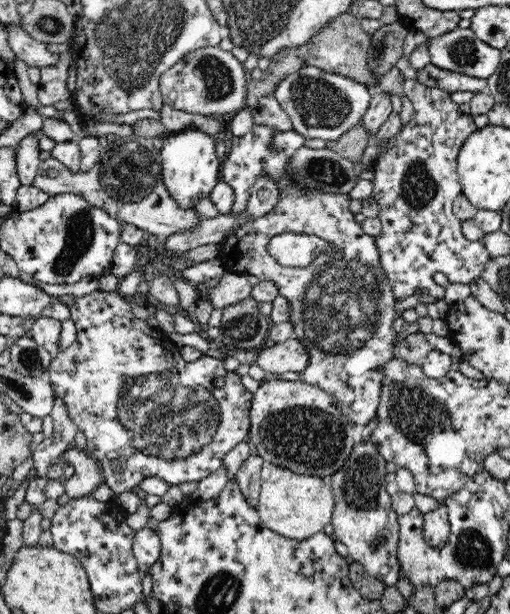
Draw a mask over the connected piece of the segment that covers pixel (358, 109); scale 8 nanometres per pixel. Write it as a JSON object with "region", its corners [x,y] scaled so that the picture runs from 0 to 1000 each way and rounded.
{"region":[[[606,107],[573,114],[539,138],[531,155],[571,192],[575,212],[594,225],[653,230],[708,197],[727,168],[729,150],[702,132]]]}

